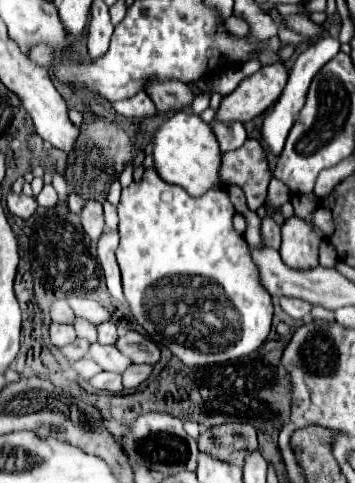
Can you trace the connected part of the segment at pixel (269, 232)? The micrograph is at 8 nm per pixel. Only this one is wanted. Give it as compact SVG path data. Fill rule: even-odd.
M266 215L261 220L261 236L264 244L279 250L281 245L281 237L278 236L281 236L281 227L269 215Z

